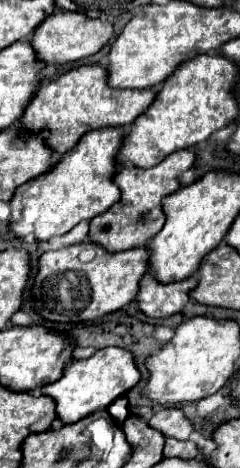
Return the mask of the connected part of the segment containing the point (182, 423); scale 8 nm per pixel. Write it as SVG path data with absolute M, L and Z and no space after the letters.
M163 408L153 414L149 424L161 430L165 436L175 436L179 440L187 440L195 430L193 420L187 418L187 414L181 408Z

